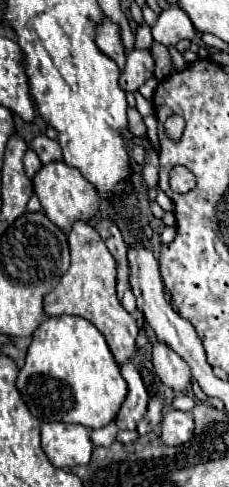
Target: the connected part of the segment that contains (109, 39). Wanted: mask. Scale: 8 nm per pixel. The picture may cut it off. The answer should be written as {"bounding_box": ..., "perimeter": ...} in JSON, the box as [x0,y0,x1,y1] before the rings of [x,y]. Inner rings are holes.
{"bounding_box":[94,17,126,71],"perimeter":[[[104,17],[102,23],[96,25],[94,41],[96,41],[100,53],[110,57],[118,65],[118,69],[122,71],[126,65],[126,49],[122,45],[120,25],[114,23],[110,17]]]}

